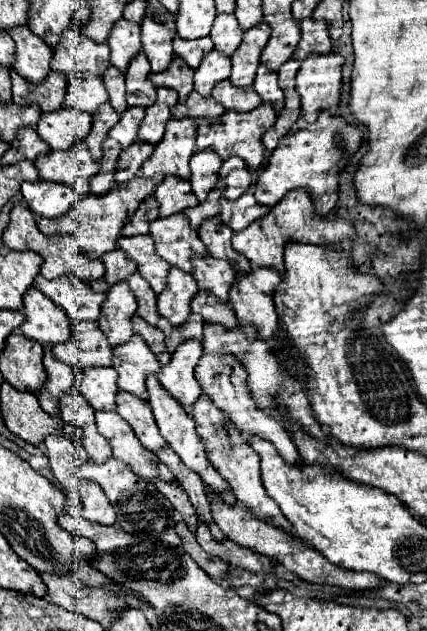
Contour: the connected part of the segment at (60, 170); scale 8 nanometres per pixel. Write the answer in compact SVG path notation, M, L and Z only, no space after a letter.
M84 140L74 142L74 146L68 150L52 150L50 154L42 154L34 164L40 172L40 178L48 182L72 184L82 194L88 192L88 184L98 170L98 164L88 154Z

